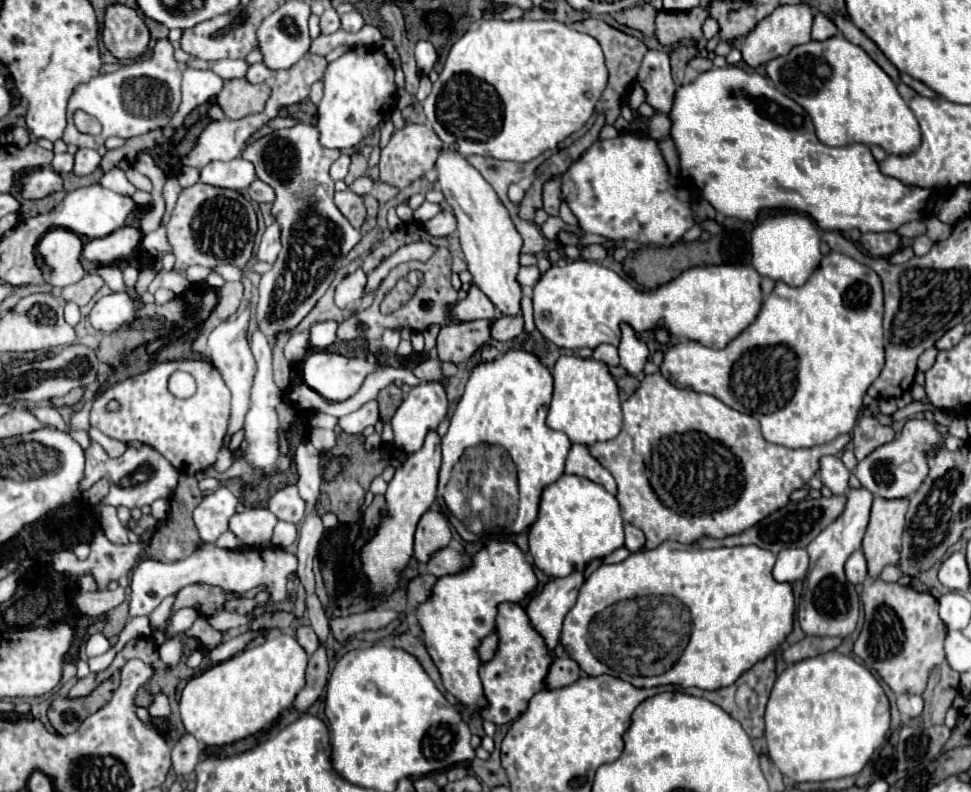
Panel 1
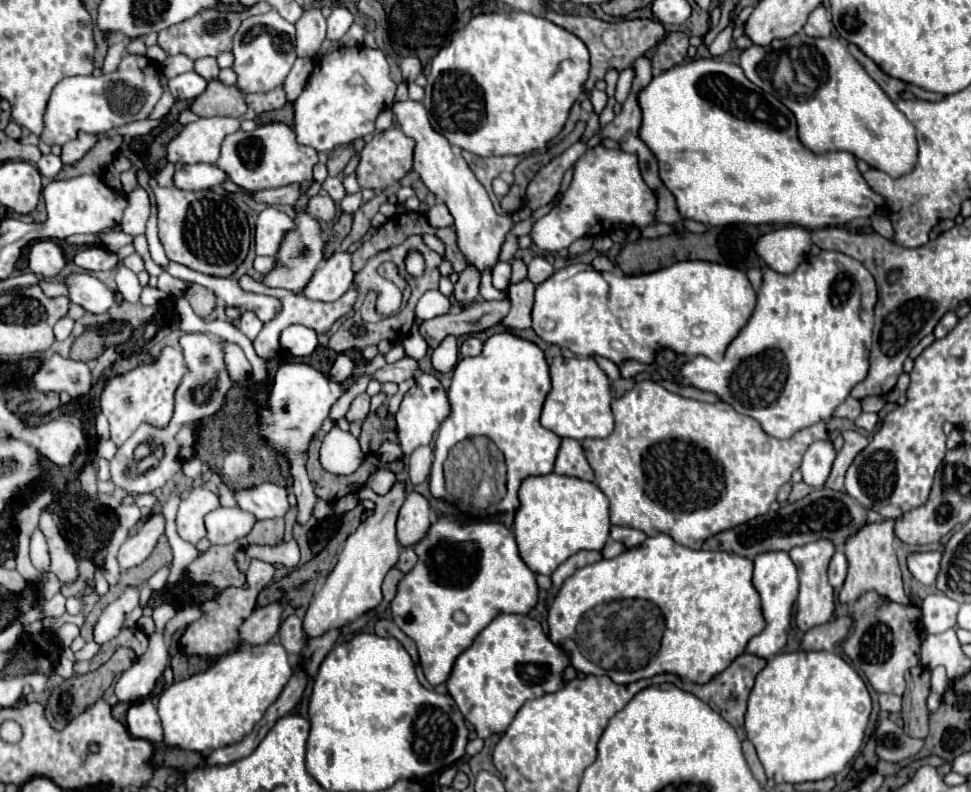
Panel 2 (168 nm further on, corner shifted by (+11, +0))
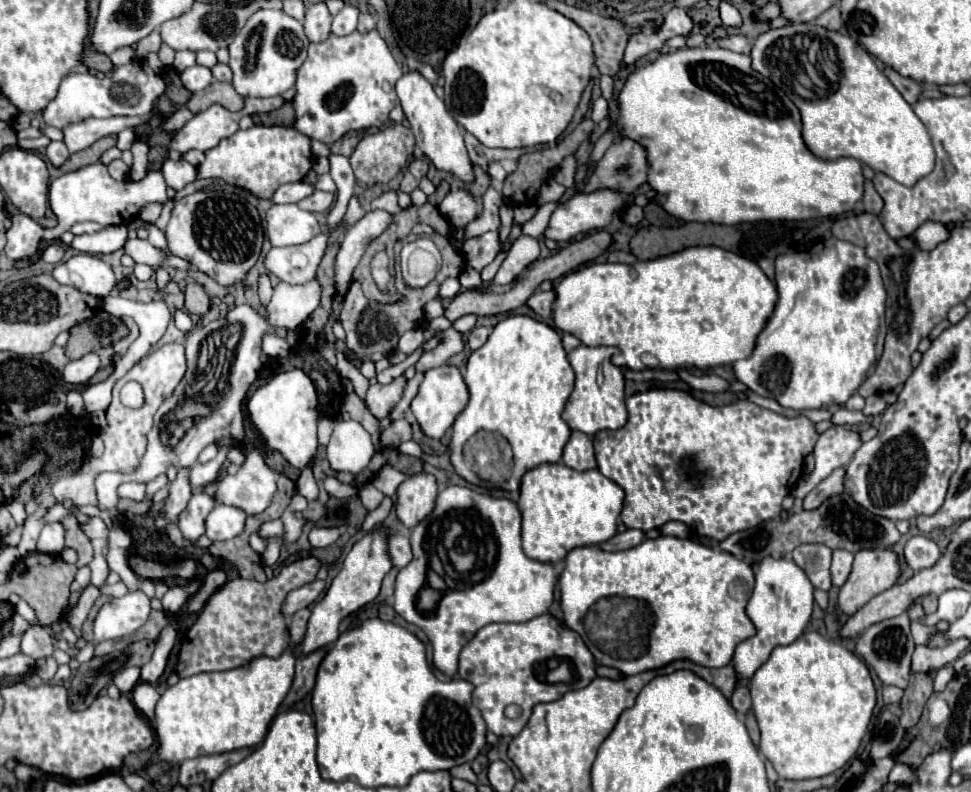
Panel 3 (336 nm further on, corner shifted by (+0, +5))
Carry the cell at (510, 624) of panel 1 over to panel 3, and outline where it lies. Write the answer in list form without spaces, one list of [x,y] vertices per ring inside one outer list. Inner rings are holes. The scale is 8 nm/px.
[[[540,614],[528,622],[500,622],[500,624],[488,624],[476,632],[476,636],[464,646],[460,652],[460,668],[458,676],[474,684],[472,692],[472,704],[482,712],[482,718],[496,736],[516,736],[528,722],[532,714],[532,706],[538,702],[552,702],[558,700],[568,690],[578,690],[588,686],[594,678],[594,660],[590,660],[590,650],[586,648],[584,640],[562,626],[554,616]],[[516,704],[522,708],[522,714],[514,720],[510,720],[504,710],[506,706]]]

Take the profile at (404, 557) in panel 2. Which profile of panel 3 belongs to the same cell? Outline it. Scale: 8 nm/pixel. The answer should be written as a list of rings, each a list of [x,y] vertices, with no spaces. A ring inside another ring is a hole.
[[[394,534],[388,542],[388,548],[390,548],[390,558],[392,558],[392,564],[396,568],[404,568],[410,564],[410,560],[414,558],[412,556],[412,546],[410,546],[410,540],[408,536],[400,536],[400,534]]]

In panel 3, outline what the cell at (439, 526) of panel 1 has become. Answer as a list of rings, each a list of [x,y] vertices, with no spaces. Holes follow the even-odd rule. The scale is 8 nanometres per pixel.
[[[416,474],[398,486],[396,512],[406,528],[420,524],[436,504],[438,484],[432,474]]]

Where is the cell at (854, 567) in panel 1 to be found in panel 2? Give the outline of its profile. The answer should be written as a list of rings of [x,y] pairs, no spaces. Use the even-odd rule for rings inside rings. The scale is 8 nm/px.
[[[837,549],[835,555],[831,557],[831,563],[829,563],[829,571],[827,571],[827,575],[829,575],[829,583],[833,585],[833,589],[839,591],[839,589],[843,587],[845,577],[847,577],[847,559],[845,559],[845,555],[843,555],[841,549]]]

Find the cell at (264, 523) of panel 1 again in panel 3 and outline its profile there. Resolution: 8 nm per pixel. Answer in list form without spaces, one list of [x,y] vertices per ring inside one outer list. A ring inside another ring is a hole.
[[[216,504],[206,518],[206,536],[210,540],[232,540],[244,532],[246,512],[236,506]]]

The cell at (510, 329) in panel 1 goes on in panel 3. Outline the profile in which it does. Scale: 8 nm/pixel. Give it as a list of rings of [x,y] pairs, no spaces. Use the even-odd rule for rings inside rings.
[[[536,290],[536,292],[528,298],[528,306],[530,306],[540,318],[550,318],[550,314],[552,314],[552,302],[554,302],[554,292],[544,292],[544,290]]]

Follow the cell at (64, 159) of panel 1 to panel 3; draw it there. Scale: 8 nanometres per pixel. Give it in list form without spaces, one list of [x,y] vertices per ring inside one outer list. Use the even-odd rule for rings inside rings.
[[[50,142],[46,148],[46,158],[54,164],[54,166],[62,166],[68,160],[68,148],[64,142]]]

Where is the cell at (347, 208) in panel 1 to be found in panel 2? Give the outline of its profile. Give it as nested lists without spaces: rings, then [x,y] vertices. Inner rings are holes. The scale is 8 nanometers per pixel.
[[[315,195],[309,199],[307,203],[307,213],[311,213],[315,219],[321,219],[321,221],[331,221],[337,213],[337,207],[333,203],[331,197],[321,197],[321,195]]]

